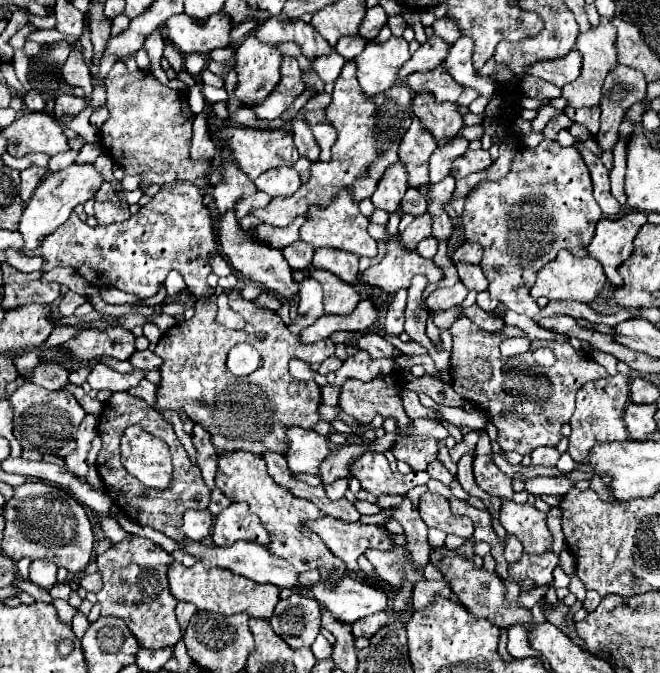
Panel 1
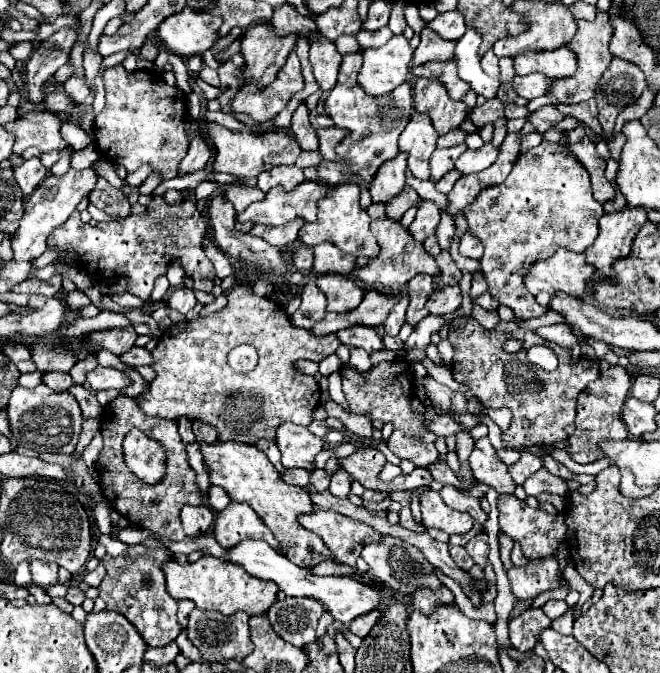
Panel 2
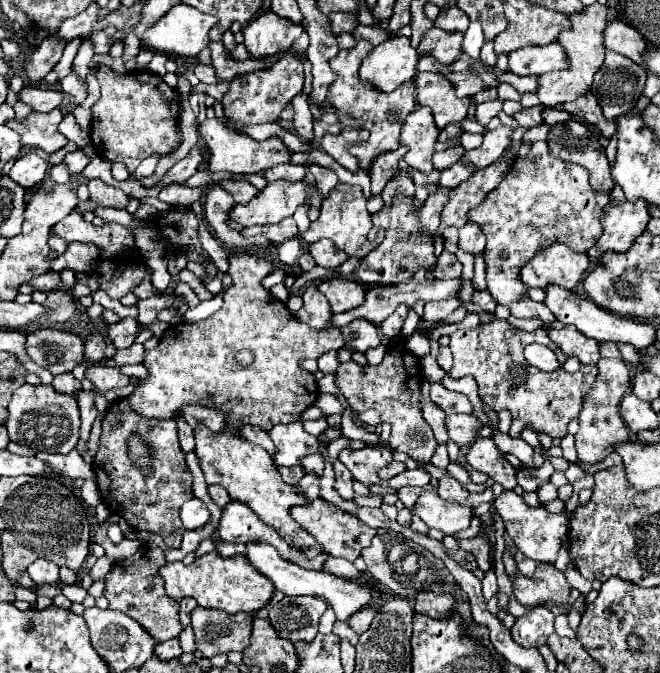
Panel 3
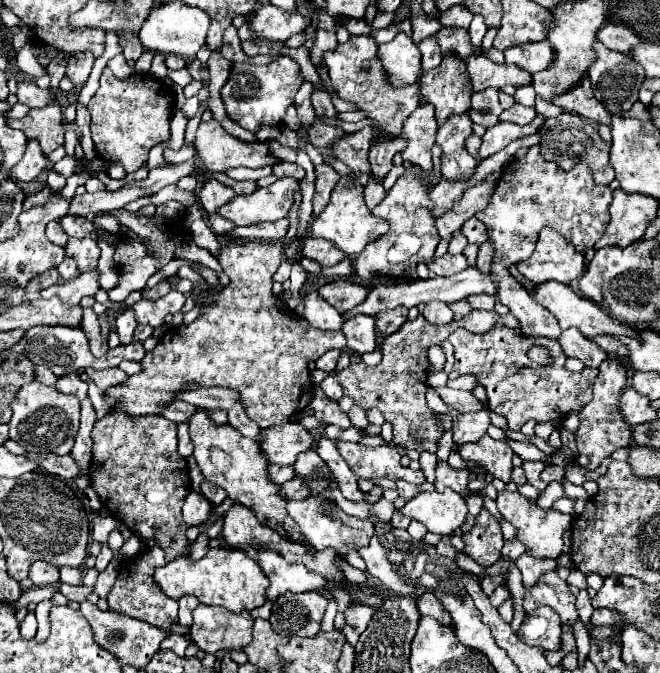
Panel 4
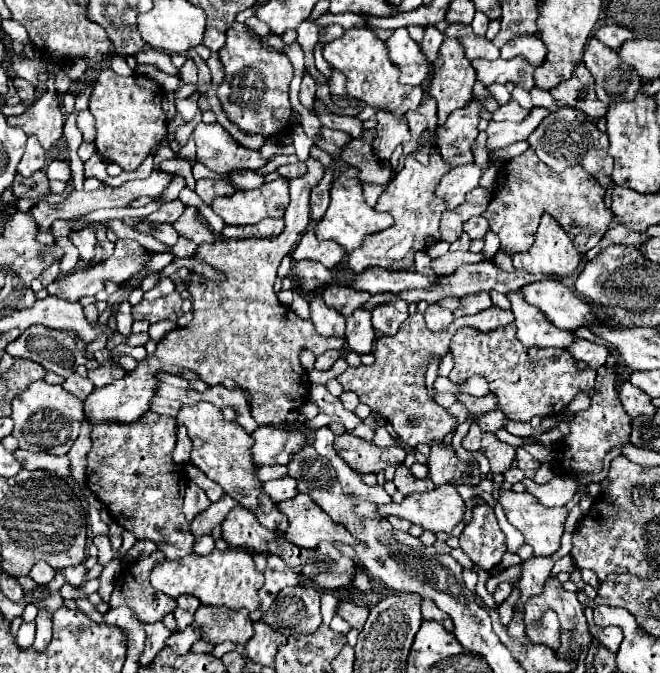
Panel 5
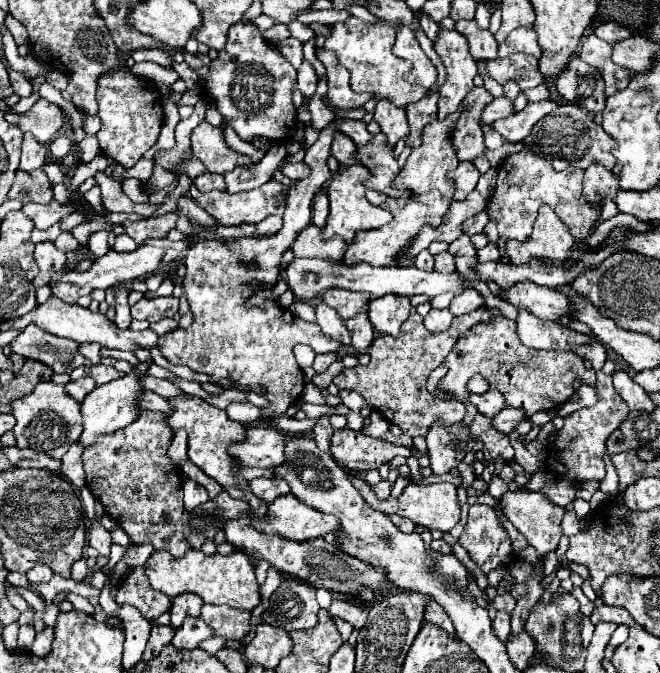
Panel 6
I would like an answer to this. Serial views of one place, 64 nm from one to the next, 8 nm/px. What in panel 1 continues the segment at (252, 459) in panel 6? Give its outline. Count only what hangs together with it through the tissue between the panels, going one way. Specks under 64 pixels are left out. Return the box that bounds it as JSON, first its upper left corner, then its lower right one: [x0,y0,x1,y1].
[286,428,330,474]

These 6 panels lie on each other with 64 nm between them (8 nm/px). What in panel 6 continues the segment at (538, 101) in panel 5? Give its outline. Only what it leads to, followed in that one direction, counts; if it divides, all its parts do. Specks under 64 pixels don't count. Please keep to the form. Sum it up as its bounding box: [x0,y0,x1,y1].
[523,83,551,102]

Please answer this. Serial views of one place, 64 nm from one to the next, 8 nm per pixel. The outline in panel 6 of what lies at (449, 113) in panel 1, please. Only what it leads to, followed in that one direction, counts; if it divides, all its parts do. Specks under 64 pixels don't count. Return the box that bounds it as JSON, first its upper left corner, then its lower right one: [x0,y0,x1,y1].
[434,28,478,120]

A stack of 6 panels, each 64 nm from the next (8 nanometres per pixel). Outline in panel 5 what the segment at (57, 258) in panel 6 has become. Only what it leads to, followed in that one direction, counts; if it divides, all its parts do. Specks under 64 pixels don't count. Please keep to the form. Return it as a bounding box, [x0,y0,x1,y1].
[32,260,60,292]

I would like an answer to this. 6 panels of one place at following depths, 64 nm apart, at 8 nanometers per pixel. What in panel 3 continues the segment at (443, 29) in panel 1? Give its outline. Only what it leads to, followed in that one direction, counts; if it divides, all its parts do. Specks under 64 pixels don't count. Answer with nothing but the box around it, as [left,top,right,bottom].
[434,6,470,32]

